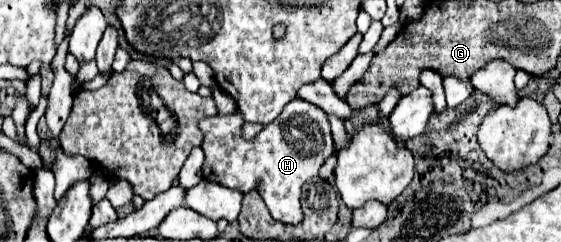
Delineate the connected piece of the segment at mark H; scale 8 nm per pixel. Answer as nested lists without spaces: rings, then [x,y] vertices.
[[[296,98],[252,140],[244,140],[242,124],[244,120],[238,110],[226,116],[200,120],[200,130],[204,134],[202,150],[206,154],[202,168],[204,178],[208,182],[240,190],[242,194],[256,190],[260,192],[274,220],[282,224],[300,224],[300,190],[308,180],[318,176],[320,166],[334,154],[326,112],[306,100]]]

